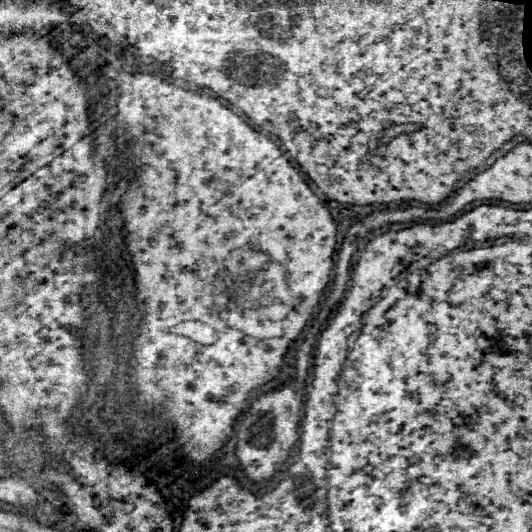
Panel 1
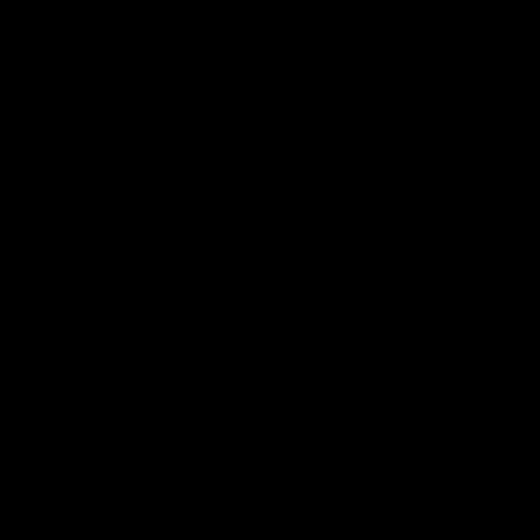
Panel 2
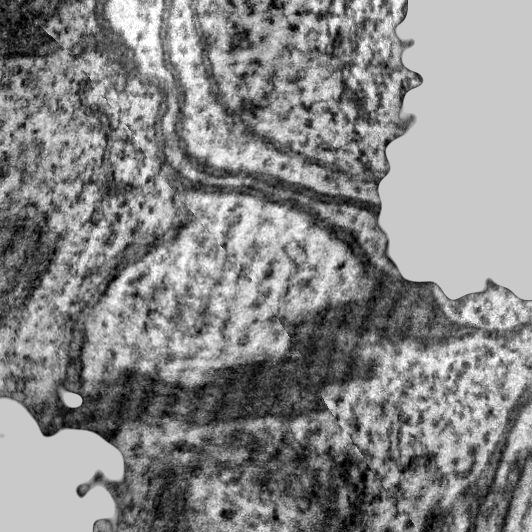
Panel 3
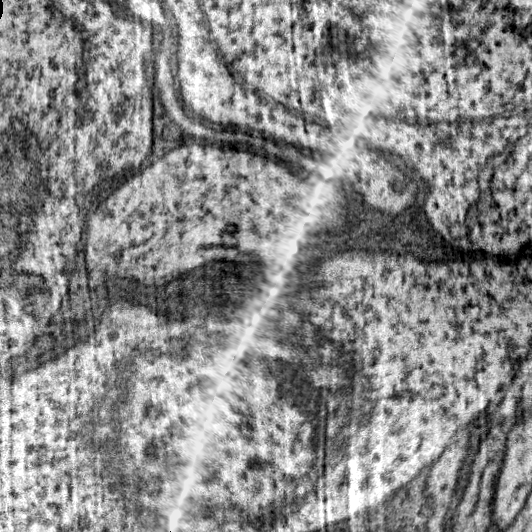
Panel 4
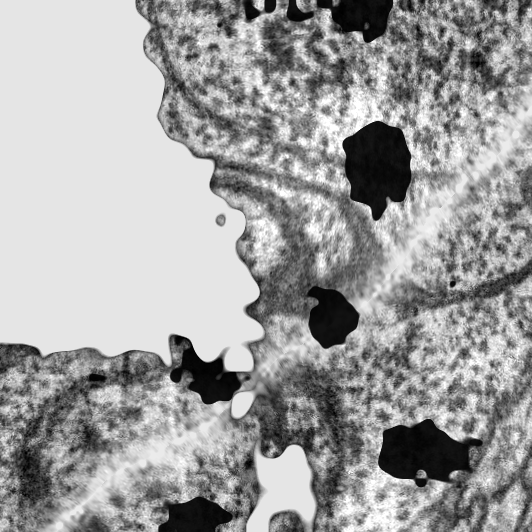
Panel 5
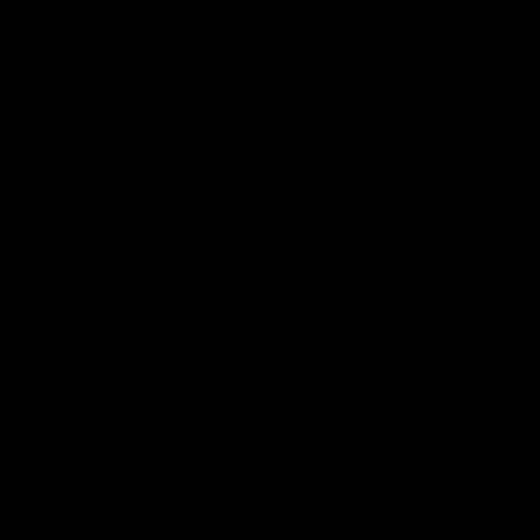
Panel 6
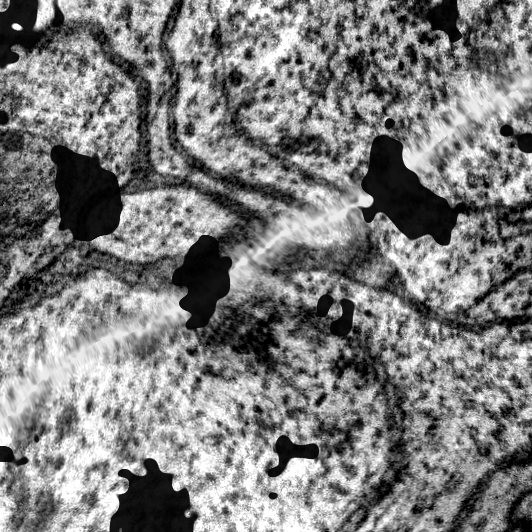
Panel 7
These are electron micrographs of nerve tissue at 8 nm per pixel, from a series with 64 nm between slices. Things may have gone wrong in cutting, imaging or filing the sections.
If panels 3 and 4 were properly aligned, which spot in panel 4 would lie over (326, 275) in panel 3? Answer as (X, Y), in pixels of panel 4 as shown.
(328, 212)

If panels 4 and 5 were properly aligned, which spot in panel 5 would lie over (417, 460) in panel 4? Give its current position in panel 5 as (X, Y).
(395, 513)

